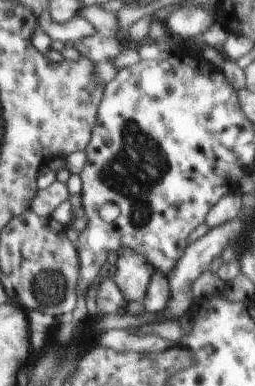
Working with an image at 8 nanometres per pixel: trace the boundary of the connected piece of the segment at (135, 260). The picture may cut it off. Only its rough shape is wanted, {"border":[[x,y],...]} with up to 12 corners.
{"border":[[120,251],[113,281],[126,305],[143,302],[154,267]]}

